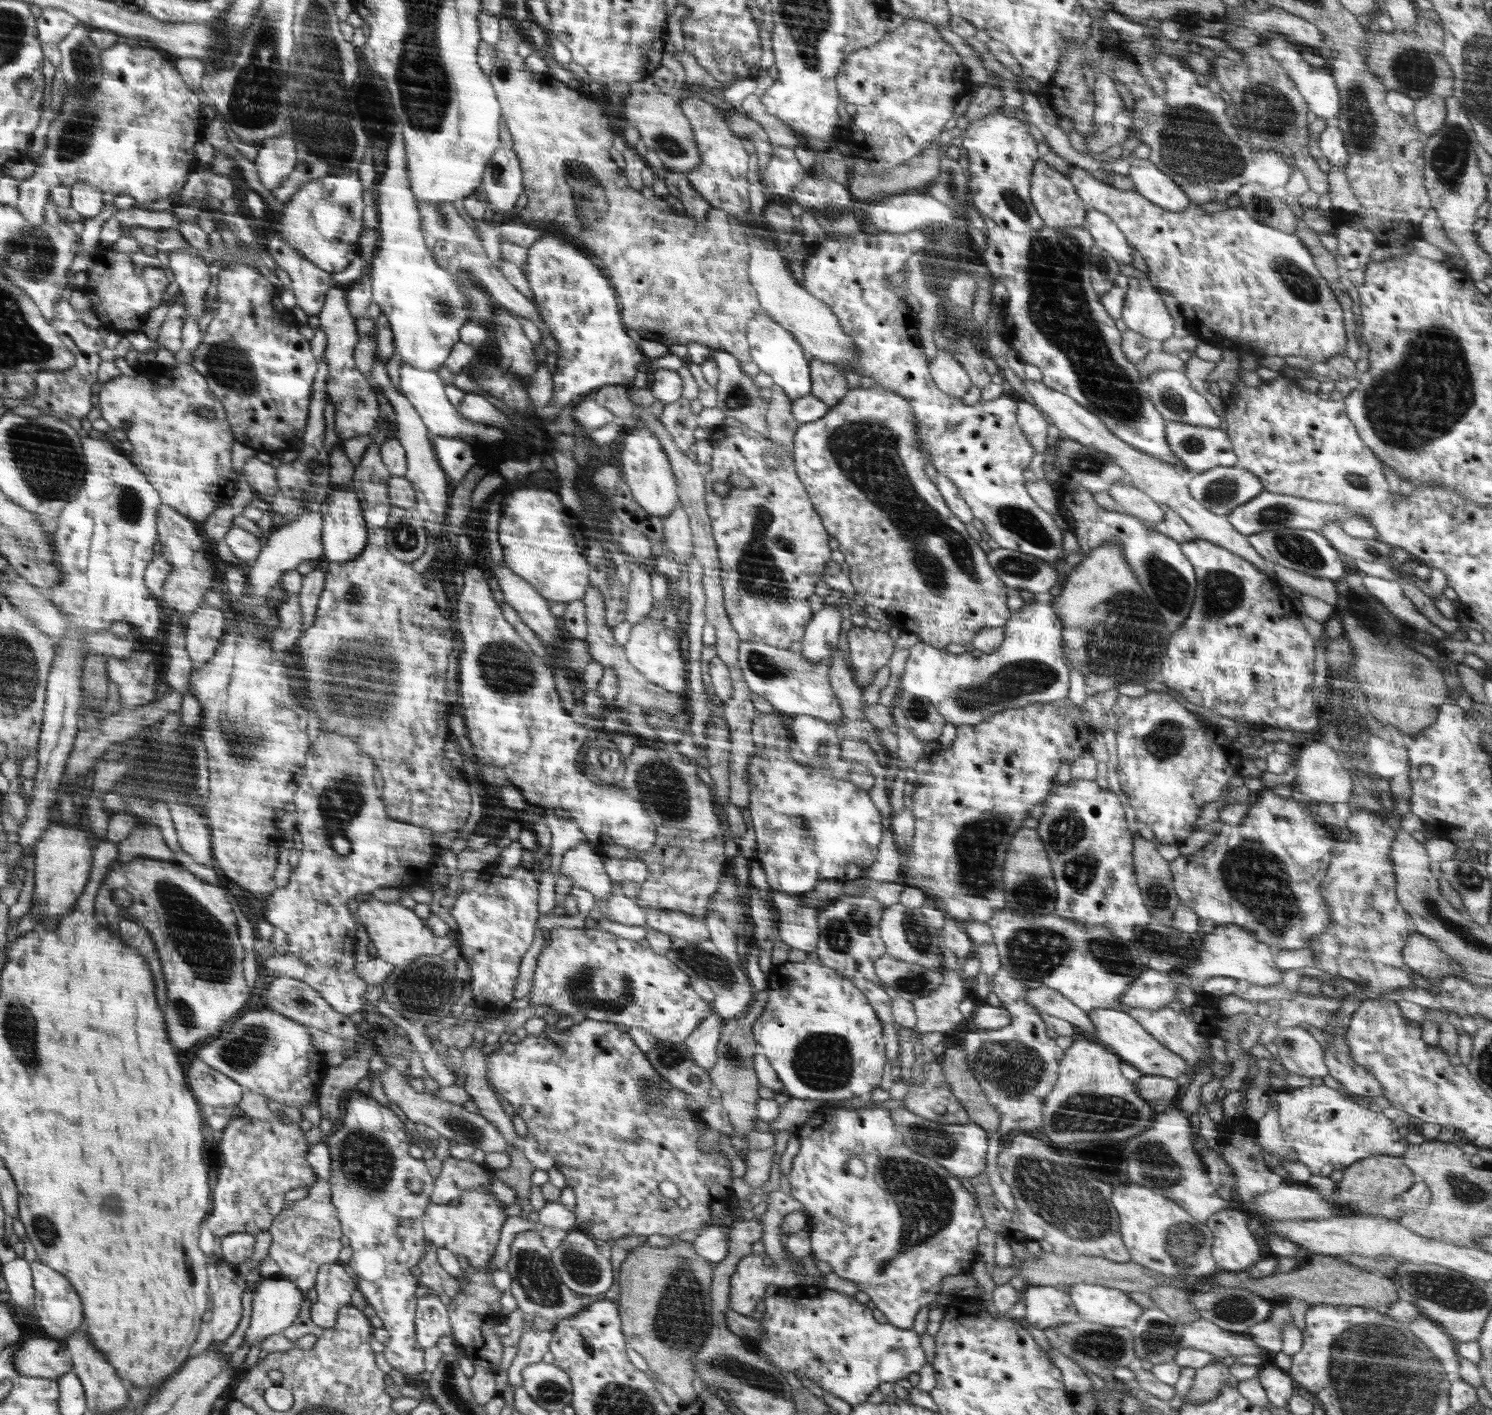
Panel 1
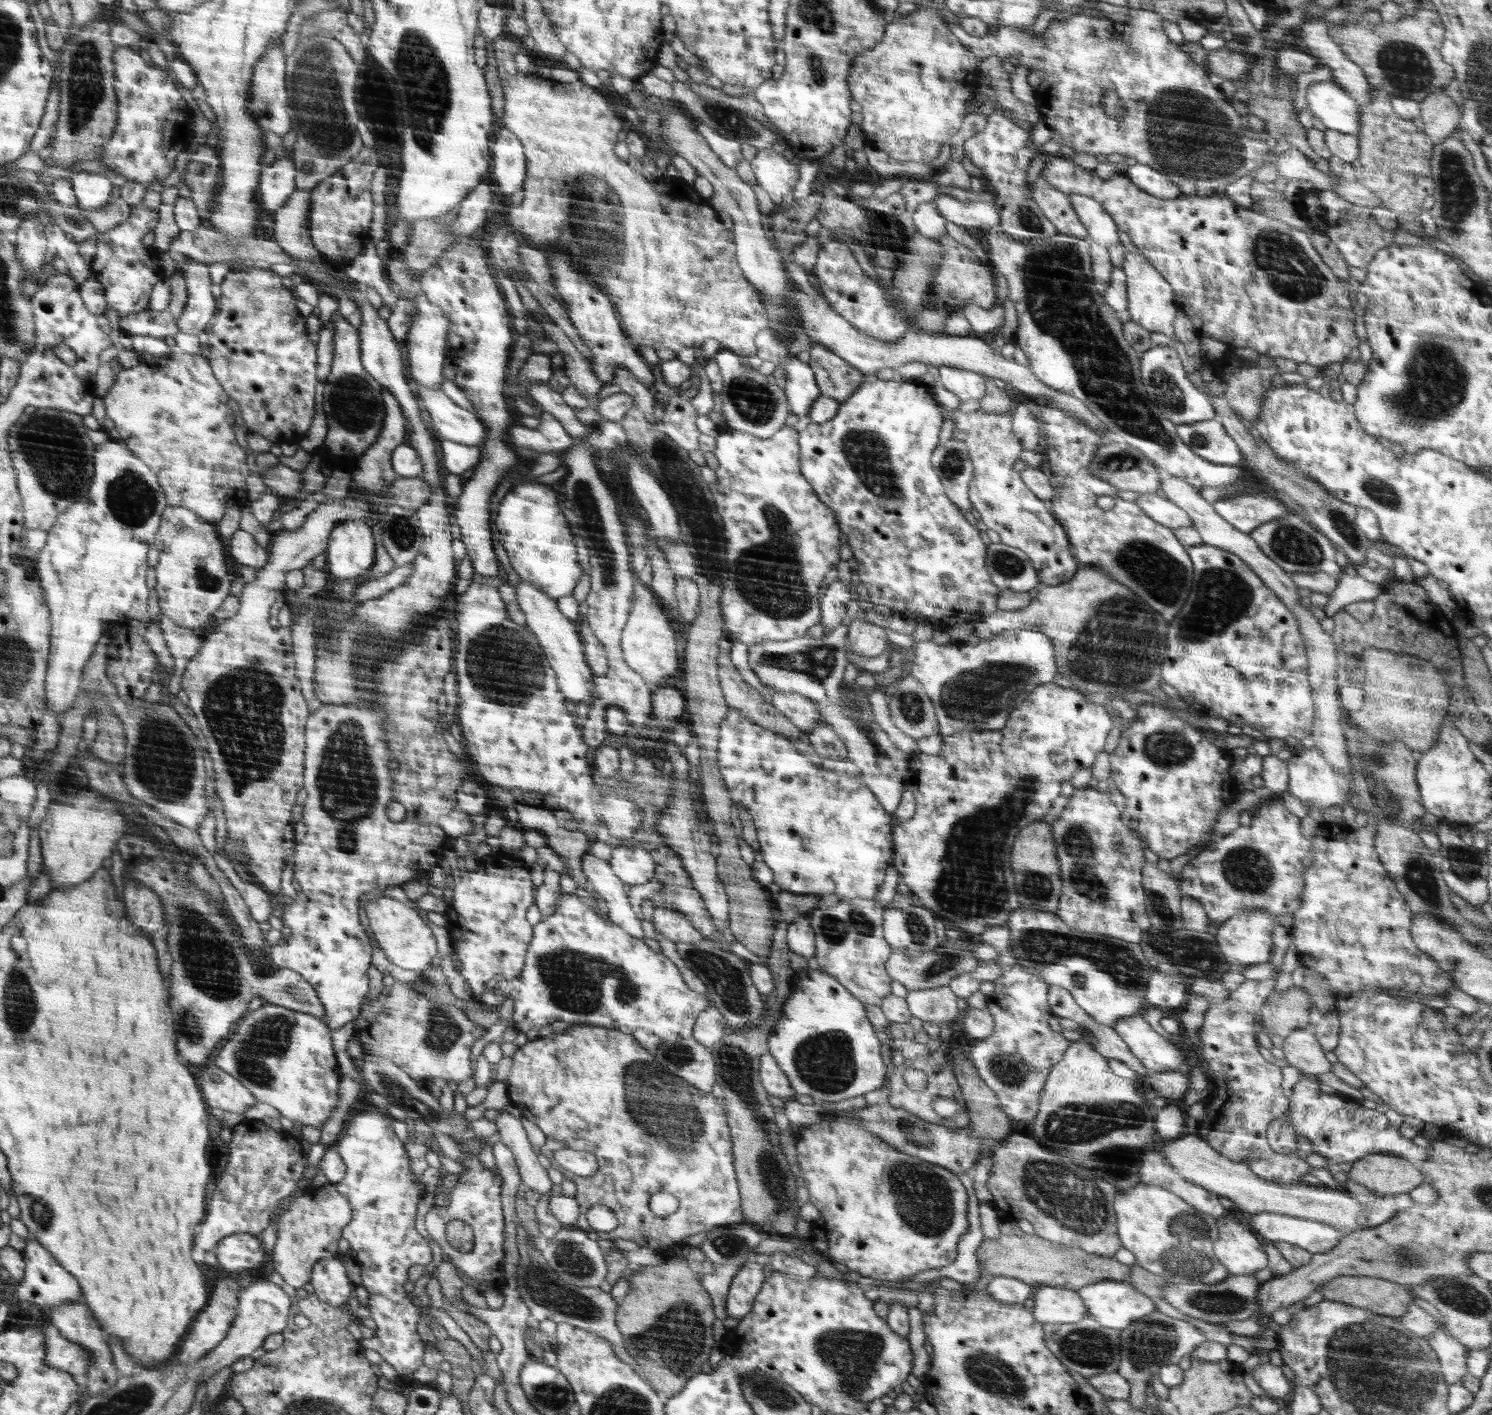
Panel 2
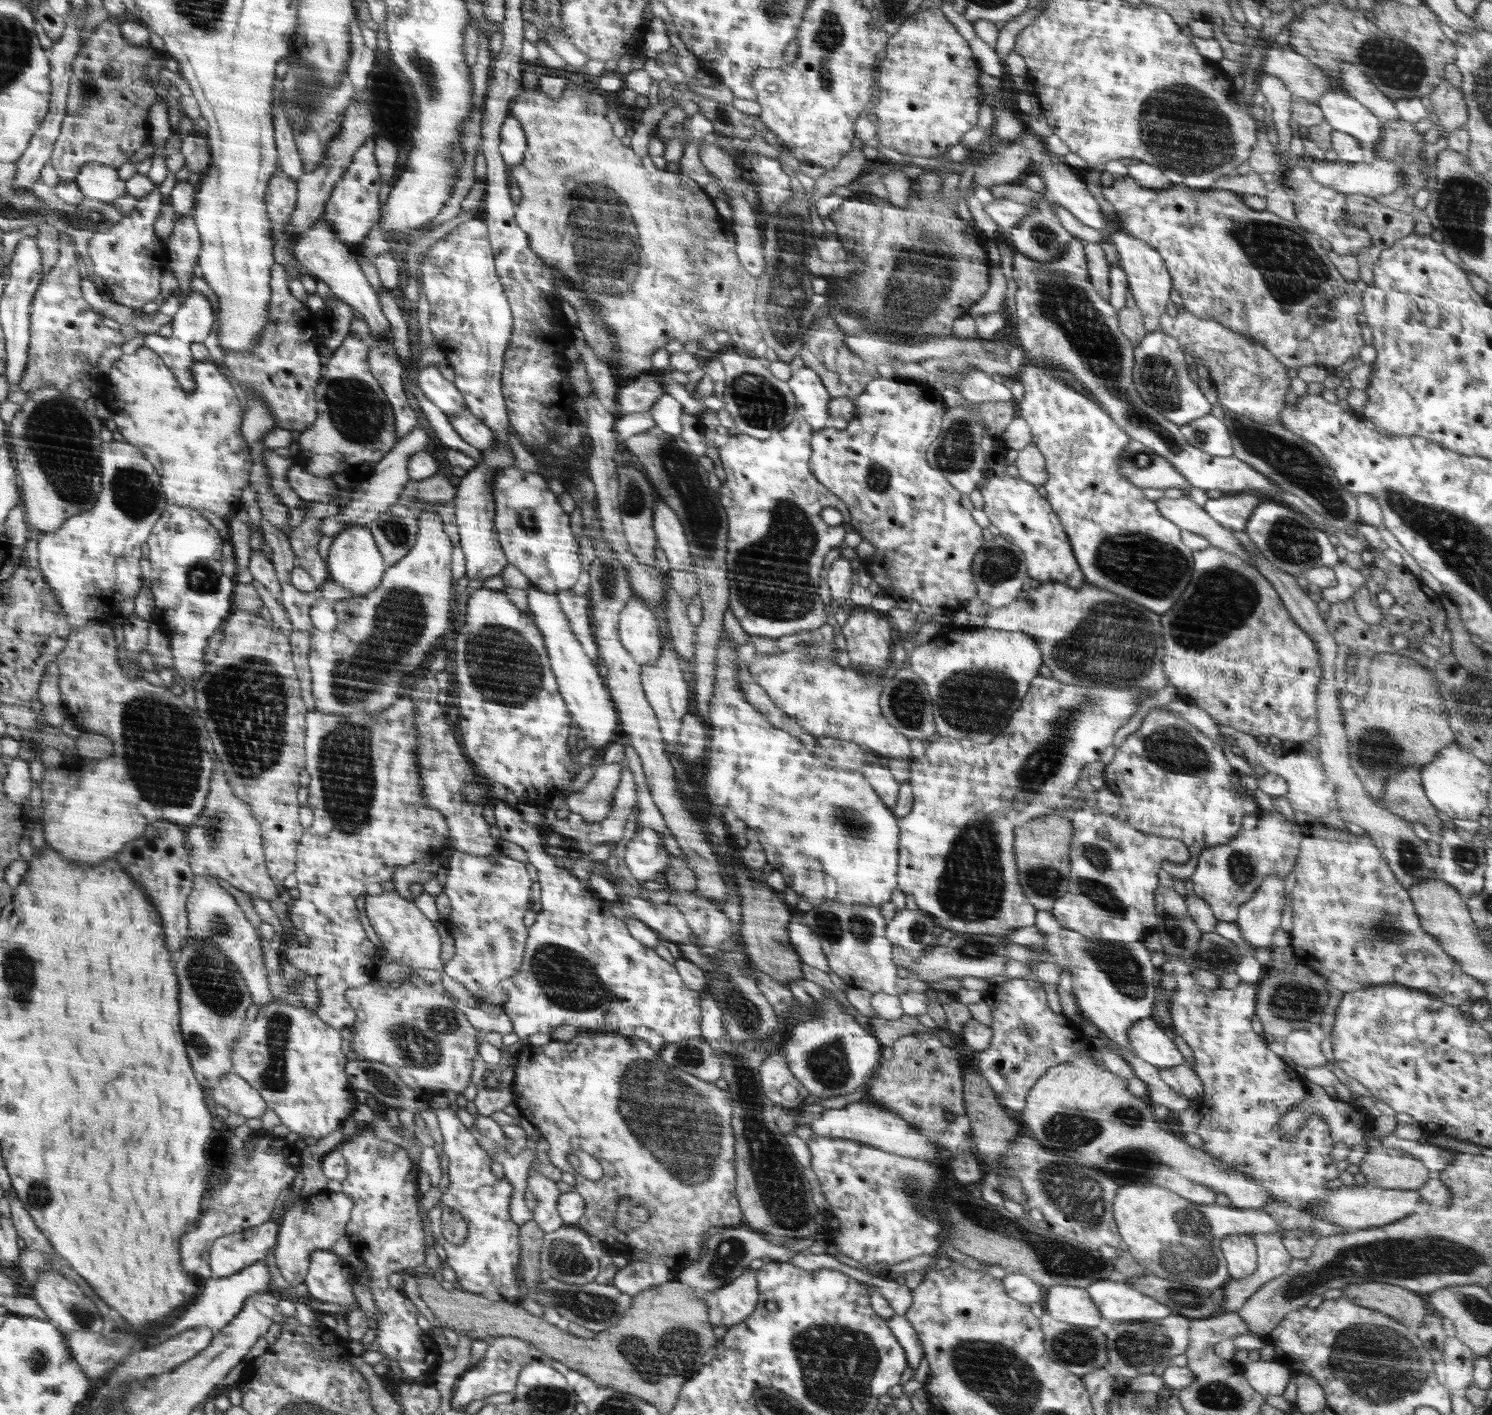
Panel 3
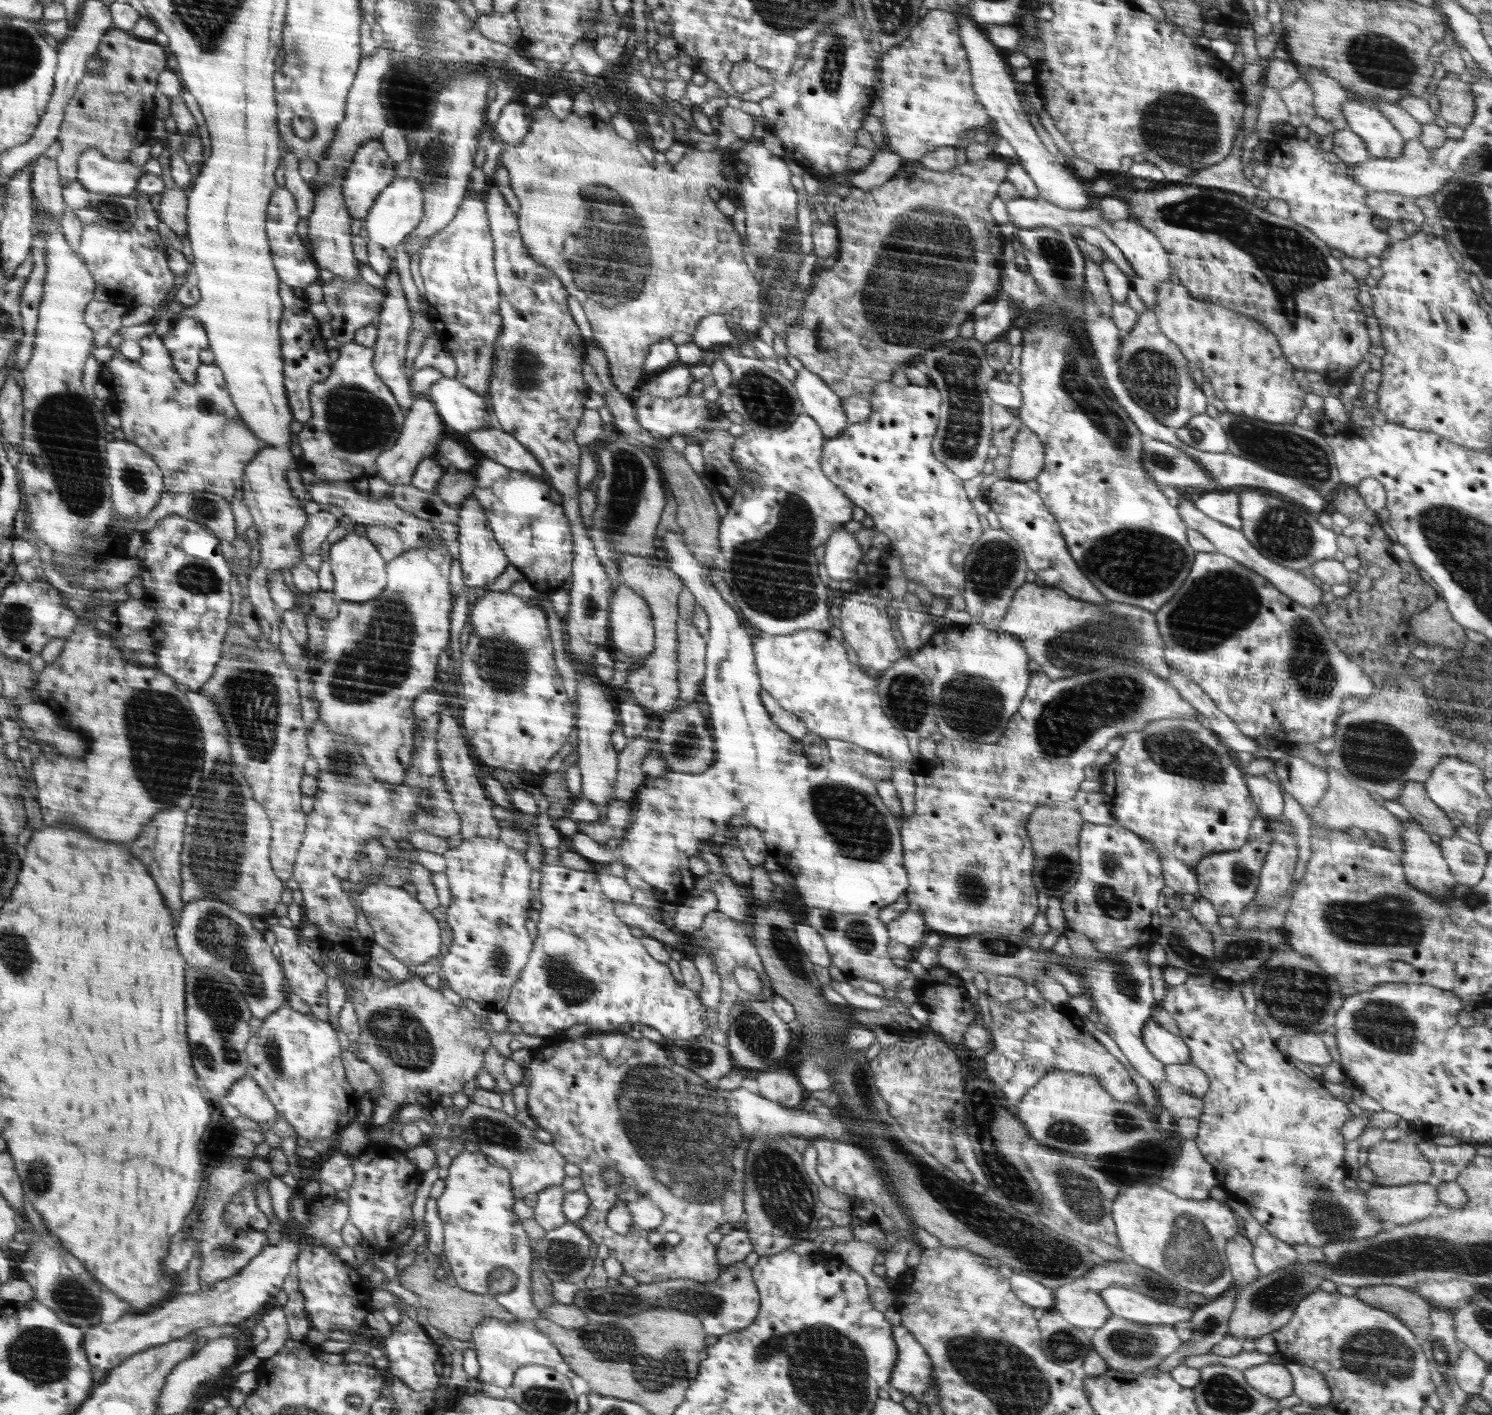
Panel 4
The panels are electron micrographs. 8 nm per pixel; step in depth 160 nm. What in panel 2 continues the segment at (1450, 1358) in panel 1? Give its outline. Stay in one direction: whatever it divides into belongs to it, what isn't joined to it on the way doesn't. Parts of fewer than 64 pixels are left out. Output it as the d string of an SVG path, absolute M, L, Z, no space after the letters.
M1443 1329L1428 1336L1427 1342L1437 1355L1443 1381L1448 1384L1456 1383L1468 1374L1468 1349L1464 1345L1449 1336Z

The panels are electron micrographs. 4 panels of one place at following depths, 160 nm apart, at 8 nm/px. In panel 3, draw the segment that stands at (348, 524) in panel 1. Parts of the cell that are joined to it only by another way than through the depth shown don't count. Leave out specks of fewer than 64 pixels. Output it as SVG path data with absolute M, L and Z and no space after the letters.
M365 525L347 528L335 535L325 561L330 578L341 587L353 592L354 596L365 595L378 588L386 572L383 553L379 550L370 527Z

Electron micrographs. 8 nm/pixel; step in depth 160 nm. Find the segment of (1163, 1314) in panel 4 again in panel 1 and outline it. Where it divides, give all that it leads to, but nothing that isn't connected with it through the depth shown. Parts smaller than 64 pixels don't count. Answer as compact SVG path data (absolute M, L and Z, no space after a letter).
M1076 1283L1068 1290L1068 1296L1072 1299L1077 1310L1077 1319L1088 1322L1099 1322L1104 1326L1114 1328L1131 1328L1134 1321L1143 1313L1142 1306L1134 1303L1128 1293L1106 1288L1092 1283Z

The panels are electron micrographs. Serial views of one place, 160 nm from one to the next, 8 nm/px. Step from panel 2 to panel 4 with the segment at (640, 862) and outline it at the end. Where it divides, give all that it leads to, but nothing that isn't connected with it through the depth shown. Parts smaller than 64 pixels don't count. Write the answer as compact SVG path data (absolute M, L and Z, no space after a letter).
M667 532L660 541L661 548L664 553L667 553L669 558L669 569L677 574L689 591L694 595L695 601L707 612L709 618L709 631L707 640L707 650L705 655L705 662L707 665L706 676L703 678L702 694L706 698L706 704L709 707L709 717L712 732L713 732L713 745L715 750L715 760L704 772L698 774L690 774L687 772L667 772L657 780L648 780L643 782L638 788L634 796L634 807L638 808L634 824L628 829L626 837L614 843L612 847L601 849L600 845L586 836L582 832L578 832L570 836L569 842L571 844L571 851L584 856L596 863L606 863L609 865L613 862L622 863L630 869L636 871L636 874L648 883L654 890L657 900L664 902L670 901L673 903L680 903L686 898L691 896L692 890L695 889L696 881L694 881L694 874L688 870L688 858L690 856L698 856L700 850L708 844L702 844L704 840L709 838L716 832L726 828L724 822L730 820L732 816L742 816L750 825L755 826L760 830L762 840L766 844L767 853L774 857L784 872L790 872L796 880L796 889L800 892L802 900L806 906L836 912L838 914L866 914L872 917L878 917L881 908L892 904L894 901L901 898L908 888L908 873L904 869L904 849L901 843L901 829L900 819L896 818L891 813L891 810L882 802L882 799L877 793L875 783L871 778L863 774L849 771L847 768L842 770L842 766L836 766L836 762L829 760L823 762L824 766L818 766L818 763L812 764L806 758L807 754L804 752L801 739L794 738L791 732L784 731L777 723L771 719L771 713L767 707L763 705L760 692L762 692L762 680L759 678L758 667L755 663L755 646L754 638L746 631L742 616L734 606L726 602L722 595L719 593L718 587L707 577L706 568L700 564L688 548L687 544L682 539L683 535L675 532Z

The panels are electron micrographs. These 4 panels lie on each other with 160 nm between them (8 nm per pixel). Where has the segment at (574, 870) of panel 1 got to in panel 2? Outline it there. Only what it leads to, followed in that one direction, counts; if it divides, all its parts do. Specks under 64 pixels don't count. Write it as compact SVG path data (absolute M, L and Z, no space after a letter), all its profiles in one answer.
M587 851L582 856L581 866L587 886L602 901L604 917L622 927L628 934L643 940L645 937L641 921L632 911L626 885L616 877L609 862L600 860Z

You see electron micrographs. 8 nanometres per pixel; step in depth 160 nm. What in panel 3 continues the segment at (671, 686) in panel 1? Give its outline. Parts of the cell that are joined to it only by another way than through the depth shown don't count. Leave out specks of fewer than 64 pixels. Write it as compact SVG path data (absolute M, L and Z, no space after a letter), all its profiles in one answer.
M634 596L628 600L619 617L620 642L630 657L641 665L659 660L664 638L651 607Z

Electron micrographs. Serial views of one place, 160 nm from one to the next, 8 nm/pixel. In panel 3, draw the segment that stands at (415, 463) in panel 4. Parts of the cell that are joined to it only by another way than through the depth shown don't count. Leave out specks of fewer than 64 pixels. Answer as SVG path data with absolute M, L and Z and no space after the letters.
M422 425L415 426L406 437L400 439L400 441L395 444L395 449L388 452L377 462L377 465L373 469L369 470L370 476L350 493L348 506L344 506L336 516L330 516L330 518L324 518L324 520L321 521L321 525L319 526L321 534L335 536L344 529L353 526L370 526L372 522L378 521L380 515L384 514L384 511L388 510L388 507L395 505L399 497L402 496L407 482L411 480L408 474L408 459L413 454L427 451L430 438L425 431Z

